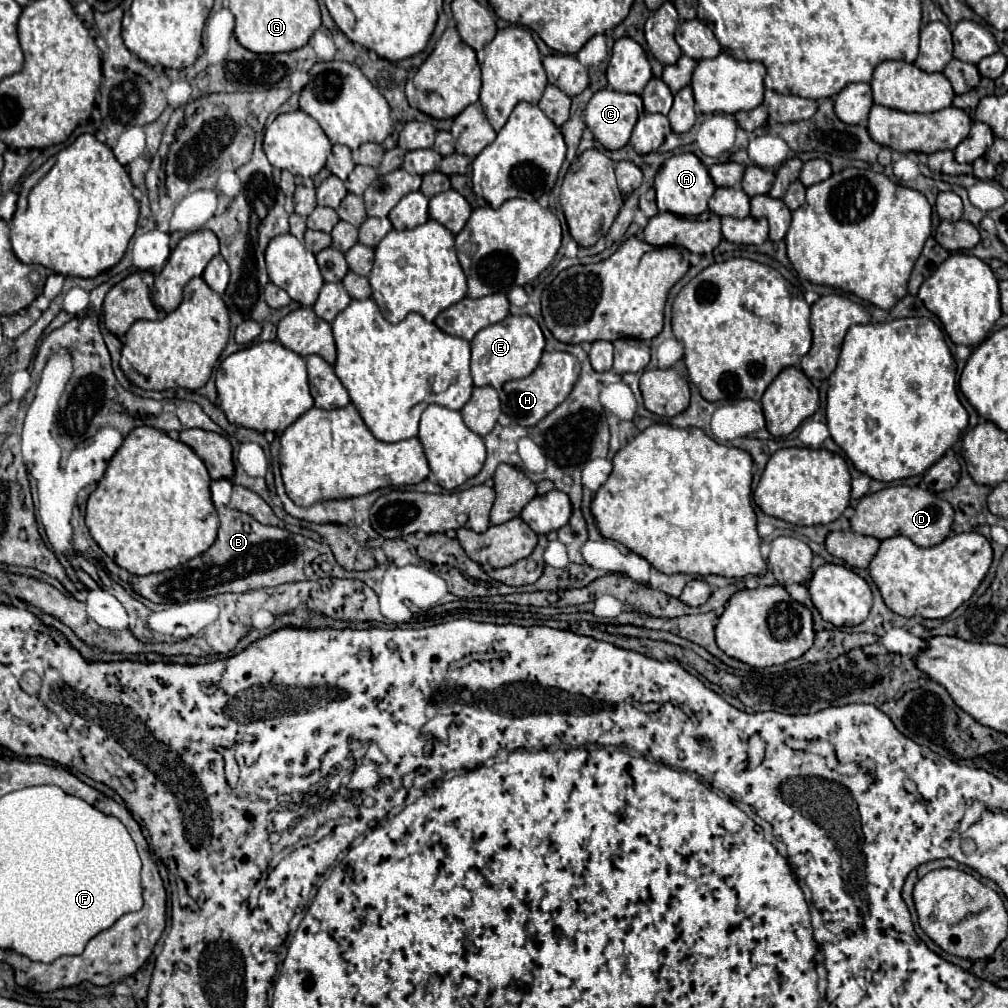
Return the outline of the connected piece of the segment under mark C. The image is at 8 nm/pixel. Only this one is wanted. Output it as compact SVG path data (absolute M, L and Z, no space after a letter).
M606 87L596 91L588 101L584 123L606 149L622 149L630 141L634 123L643 112L642 107L638 95Z

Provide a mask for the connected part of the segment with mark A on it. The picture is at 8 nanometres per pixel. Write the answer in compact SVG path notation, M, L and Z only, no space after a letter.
M680 153L680 155L672 155L662 165L662 169L656 175L654 189L656 189L656 205L660 211L694 217L708 209L708 199L712 197L716 185L712 181L708 169L704 167L704 163L694 153Z

